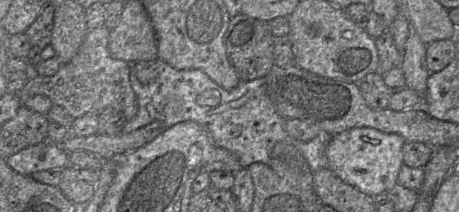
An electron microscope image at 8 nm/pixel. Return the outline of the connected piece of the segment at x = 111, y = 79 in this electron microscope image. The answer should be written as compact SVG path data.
M98 27L88 30L78 52L51 76L31 75L18 97L23 101L34 95L45 95L53 104L65 109L74 119L86 114L96 114L106 107L118 109L126 121L137 112L136 95L130 84L131 65L113 58L109 52L110 30Z

